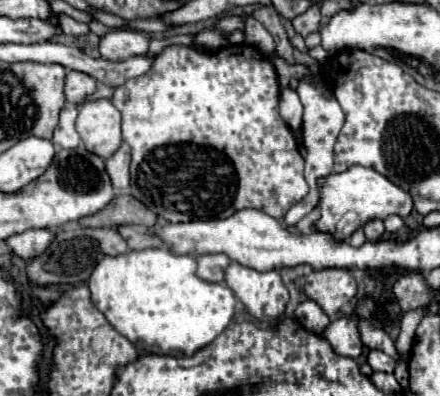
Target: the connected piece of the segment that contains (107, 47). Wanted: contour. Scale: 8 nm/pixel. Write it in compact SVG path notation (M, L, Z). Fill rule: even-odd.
M109 31L101 43L99 53L105 61L123 61L139 53L147 53L149 39L137 31Z

